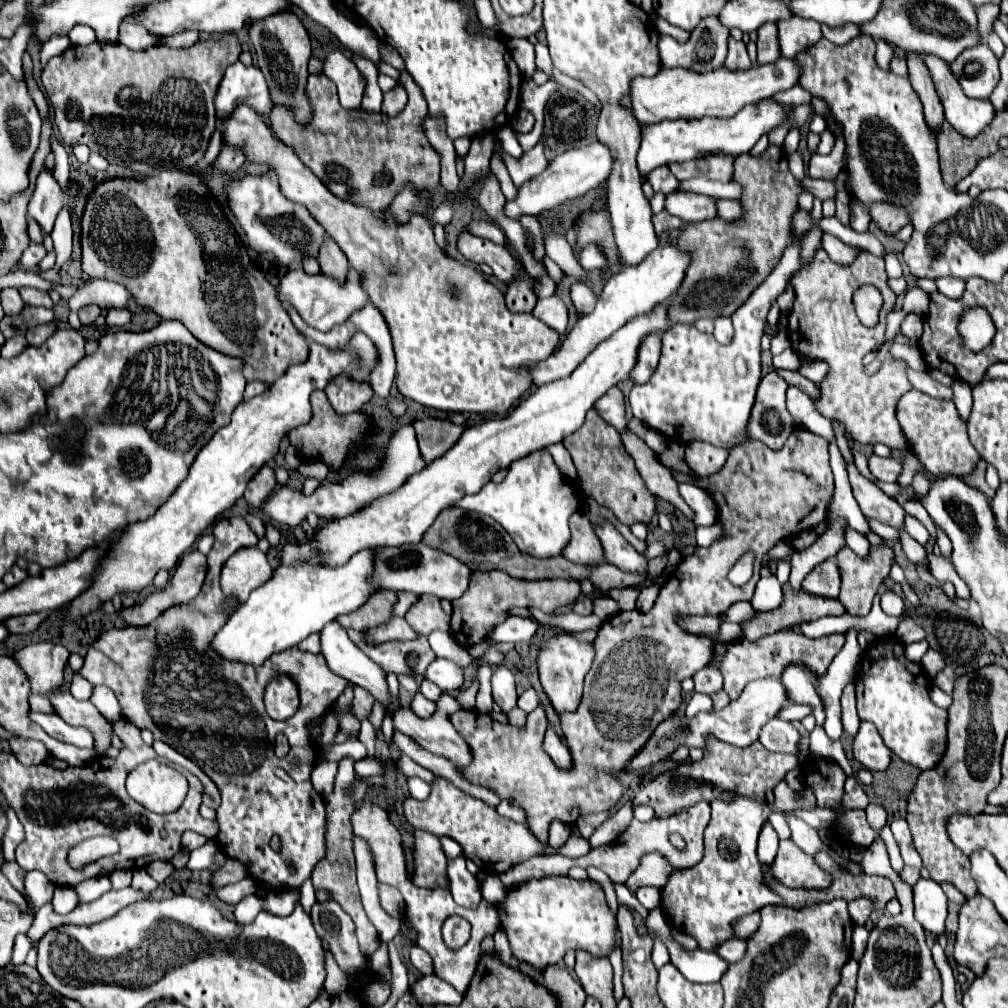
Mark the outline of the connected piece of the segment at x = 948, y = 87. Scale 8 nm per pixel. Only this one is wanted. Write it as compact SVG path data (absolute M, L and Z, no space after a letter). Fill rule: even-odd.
M926 54L926 66L936 84L936 92L944 106L944 118L962 136L980 134L994 118L994 106L988 100L972 100L964 96L958 80L948 72L948 64L938 56Z

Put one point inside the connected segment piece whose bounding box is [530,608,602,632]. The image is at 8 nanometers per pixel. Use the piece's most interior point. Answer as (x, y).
(571, 621)

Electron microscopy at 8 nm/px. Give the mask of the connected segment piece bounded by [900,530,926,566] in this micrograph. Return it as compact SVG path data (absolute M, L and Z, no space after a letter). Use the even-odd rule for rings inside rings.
M900 532L900 544L902 544L902 550L904 550L904 554L908 556L908 560L910 562L914 562L914 564L924 564L926 566L926 550L924 550L924 546L920 546L914 538L910 538L910 534L908 532Z

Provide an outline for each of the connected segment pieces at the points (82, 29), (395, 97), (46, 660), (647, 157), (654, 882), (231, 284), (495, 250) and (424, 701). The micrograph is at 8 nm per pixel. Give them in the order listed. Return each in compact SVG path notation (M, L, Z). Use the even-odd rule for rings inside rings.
M76 26L76 28L72 28L72 32L68 34L68 38L76 46L86 46L86 44L96 42L96 34L88 26Z
M398 84L396 88L392 88L390 92L384 94L384 104L382 104L382 112L387 116L398 115L408 102L408 94L406 90Z
M38 642L16 652L14 660L28 674L32 692L48 694L62 684L64 666L68 662L66 648L62 644Z
M760 100L758 104L750 104L742 108L732 118L704 118L704 120L666 120L654 126L642 128L642 142L636 156L638 172L646 178L654 168L668 166L672 162L686 162L694 160L704 154L726 154L726 156L740 156L748 154L752 146L758 142L762 134L768 134L780 122L786 120L790 112L788 106L780 106L772 100Z
M650 852L644 854L638 868L632 872L632 876L628 878L628 888L640 888L640 886L654 886L654 888L662 888L664 884L668 884L672 872L678 872L676 866L670 866L664 856L660 856L658 852Z
M224 146L208 168L170 168L142 180L108 178L100 182L88 196L82 214L82 270L90 278L124 284L132 292L132 300L138 308L154 312L164 320L176 318L210 348L234 358L244 358L246 380L264 380L272 384L290 364L308 358L308 342L286 314L276 296L276 288L250 260L242 240L232 236L236 234L234 226L228 222L210 186L204 182L204 172L208 170L232 178L242 164L244 154L238 148Z
M464 232L458 238L458 248L460 248L462 256L469 262L488 264L492 268L494 276L506 284L508 284L508 280L516 280L516 276L520 276L520 272L524 272L524 276L528 276L522 262L506 246L498 246L490 240Z
M420 692L414 696L412 700L412 712L418 716L418 718L428 718L432 716L432 712L436 712L436 704L432 704L428 698L424 698Z

